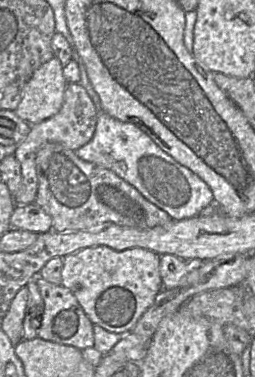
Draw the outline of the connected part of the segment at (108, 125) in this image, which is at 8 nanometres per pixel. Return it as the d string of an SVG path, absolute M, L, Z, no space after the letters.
M79 62L80 84L91 97L97 111L97 125L92 139L75 150L76 155L108 170L135 187L149 202L165 211L174 221L191 218L214 204L209 186L195 173L164 152L150 136L134 123L119 121L101 109L99 96L94 91L84 62Z

